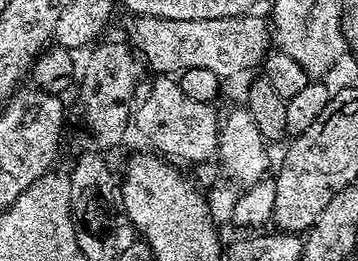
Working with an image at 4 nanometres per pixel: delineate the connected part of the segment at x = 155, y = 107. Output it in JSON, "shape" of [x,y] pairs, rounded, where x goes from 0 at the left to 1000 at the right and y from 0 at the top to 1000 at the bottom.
{"shape":[[[447,287],[413,341],[402,391],[374,418],[374,494],[383,494],[439,590],[503,617],[581,617],[606,598],[615,563],[617,452],[603,448],[601,398],[542,395],[508,352],[500,307],[480,287]]]}

